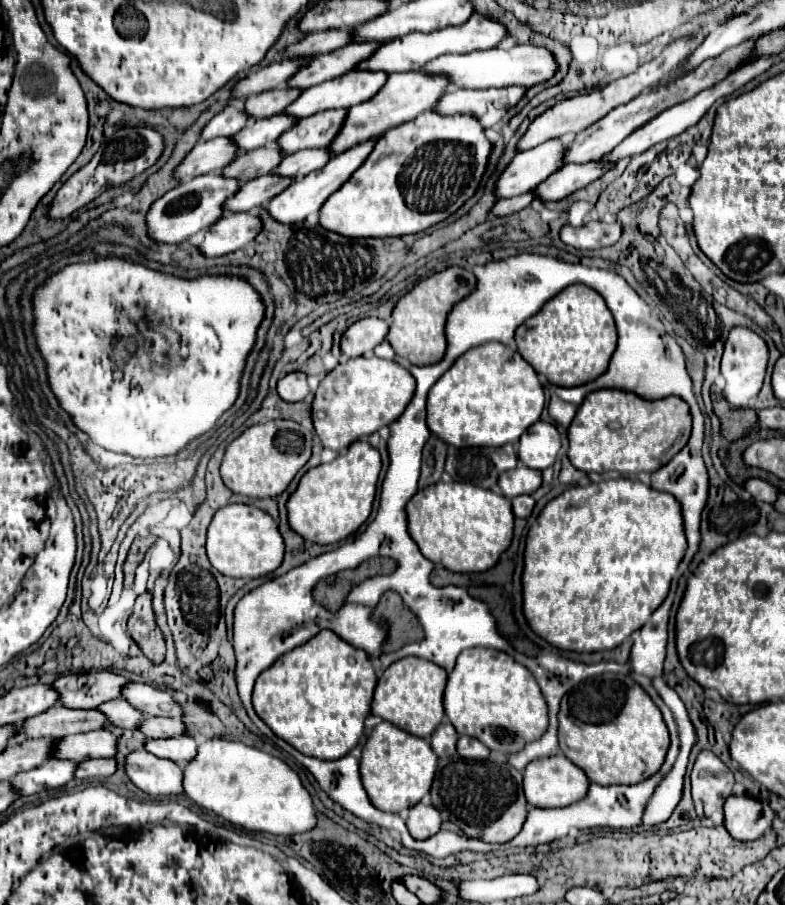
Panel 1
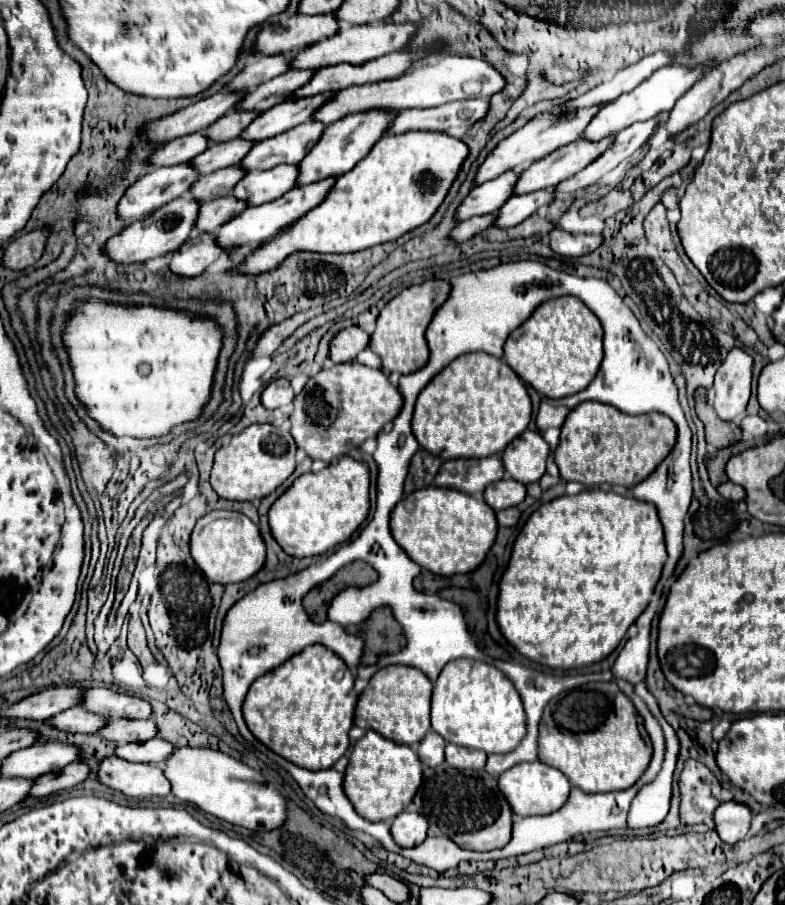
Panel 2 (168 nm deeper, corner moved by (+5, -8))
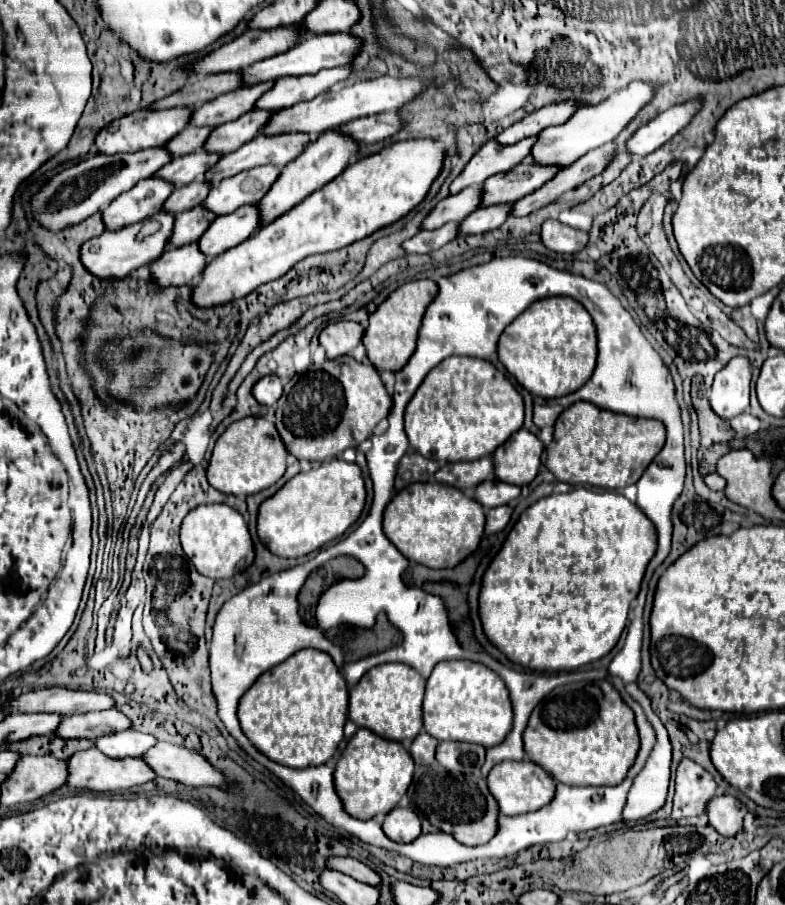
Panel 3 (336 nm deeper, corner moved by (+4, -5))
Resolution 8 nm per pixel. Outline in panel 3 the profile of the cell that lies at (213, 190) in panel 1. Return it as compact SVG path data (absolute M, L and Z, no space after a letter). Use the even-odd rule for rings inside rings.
M158 212L156 216L152 216L152 220L160 222L160 230L146 236L142 242L136 240L136 234L140 232L142 224L132 224L132 226L126 226L122 230L116 230L116 232L104 232L88 242L82 244L80 248L80 262L84 264L84 268L94 274L96 278L100 280L122 280L126 278L132 270L144 266L144 264L150 264L154 262L166 248L168 244L168 238L172 234L172 226L174 226L174 216L170 216L168 212Z

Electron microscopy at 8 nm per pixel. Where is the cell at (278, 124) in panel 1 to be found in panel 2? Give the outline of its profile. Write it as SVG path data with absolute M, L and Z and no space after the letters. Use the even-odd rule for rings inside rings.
M237 137L235 141L223 141L223 143L215 143L211 145L211 149L207 149L207 153L201 153L199 157L195 157L195 161L191 161L201 175L223 169L223 167L231 167L231 165L239 165L243 161L243 157L251 151L255 143L247 141L243 137Z

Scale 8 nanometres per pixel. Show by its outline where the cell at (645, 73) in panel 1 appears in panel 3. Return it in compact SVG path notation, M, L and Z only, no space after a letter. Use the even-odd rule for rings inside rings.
M536 138L520 140L510 146L500 146L498 142L492 142L492 140L486 142L472 156L472 160L466 164L466 168L452 180L450 194L458 194L466 186L480 186L484 182L484 178L490 178L492 174L512 170L512 166L520 164L528 156L532 142L536 142Z

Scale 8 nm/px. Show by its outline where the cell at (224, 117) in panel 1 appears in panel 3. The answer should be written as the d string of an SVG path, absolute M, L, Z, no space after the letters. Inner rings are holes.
M164 148L138 150L134 154L112 154L112 156L98 154L98 156L84 158L76 162L74 166L48 178L44 186L34 196L30 196L32 218L50 232L62 232L68 226L80 224L88 216L100 212L122 192L130 190L140 180L152 176L156 170L160 170L170 160L172 156Z

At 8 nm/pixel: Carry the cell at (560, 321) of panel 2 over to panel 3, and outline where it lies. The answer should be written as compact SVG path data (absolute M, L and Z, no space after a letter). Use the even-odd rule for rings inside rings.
M568 296L540 298L528 306L498 340L498 358L520 386L542 398L578 390L594 372L596 328L586 308Z

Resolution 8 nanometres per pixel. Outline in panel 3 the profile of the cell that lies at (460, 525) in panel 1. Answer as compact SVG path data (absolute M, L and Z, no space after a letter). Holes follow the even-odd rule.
M416 482L392 496L384 508L382 530L408 560L428 568L452 568L478 548L484 534L484 508L454 486Z

